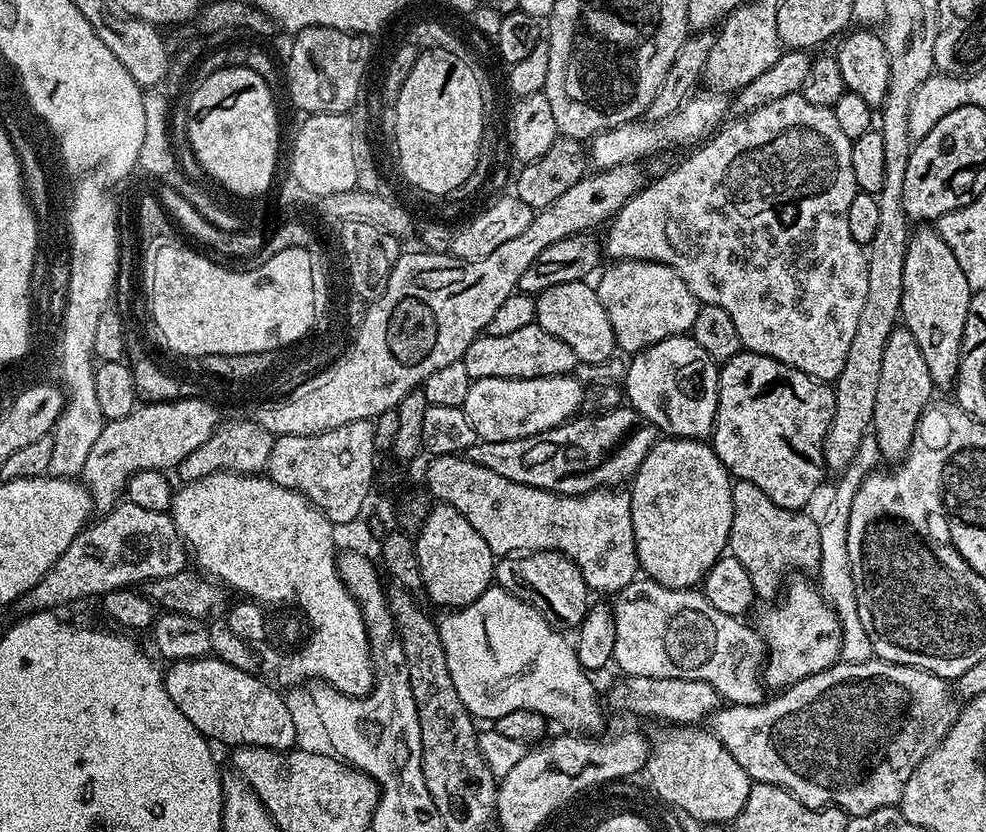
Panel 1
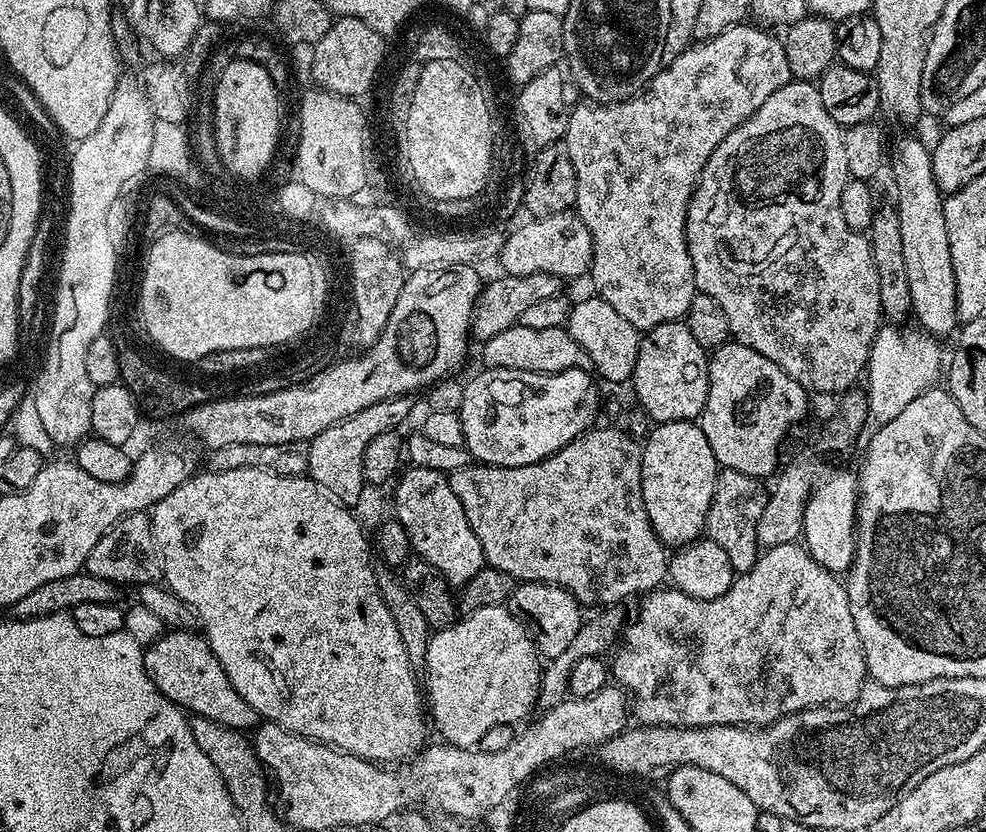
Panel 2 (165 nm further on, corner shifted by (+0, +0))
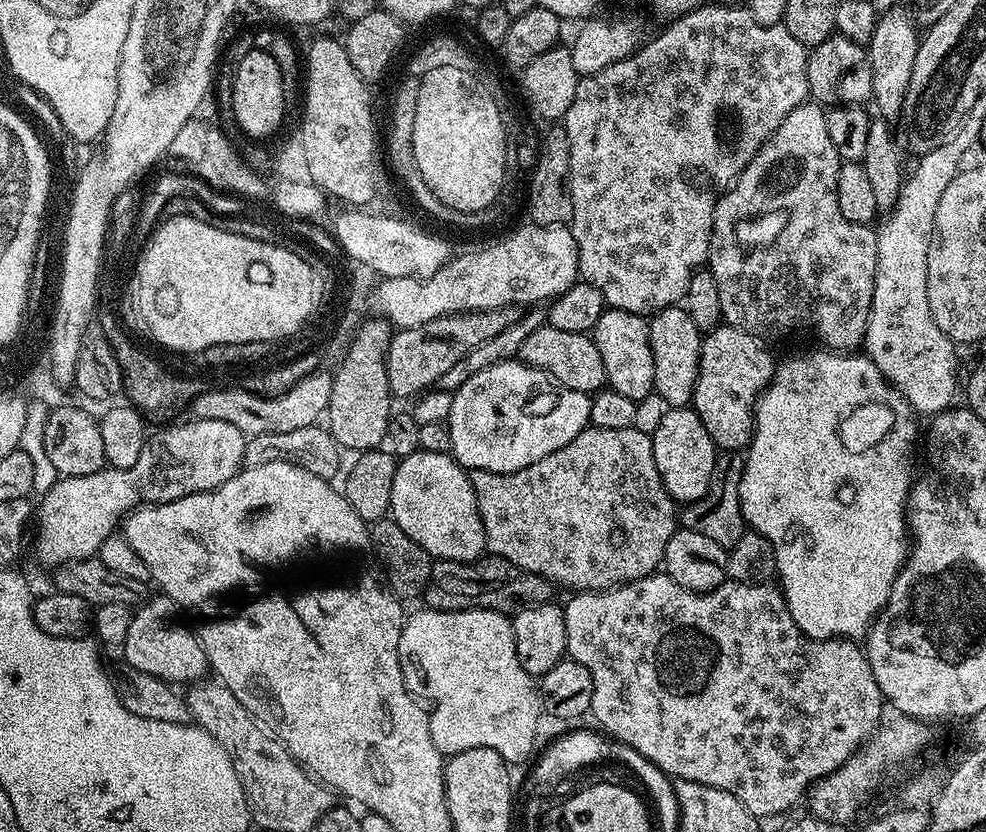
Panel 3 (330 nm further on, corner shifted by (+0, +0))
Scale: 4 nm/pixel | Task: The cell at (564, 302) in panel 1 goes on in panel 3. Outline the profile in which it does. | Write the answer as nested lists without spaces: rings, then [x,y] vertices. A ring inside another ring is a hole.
[[[605,307],[590,335],[598,346],[598,354],[602,354],[606,384],[611,391],[626,394],[626,398],[634,401],[640,401],[654,392],[654,354],[650,350],[648,320],[645,317]]]

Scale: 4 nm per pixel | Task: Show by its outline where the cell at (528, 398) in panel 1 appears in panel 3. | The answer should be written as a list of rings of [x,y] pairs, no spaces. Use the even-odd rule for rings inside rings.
[[[519,359],[503,360],[474,374],[470,382],[452,393],[452,405],[446,421],[452,442],[451,455],[466,470],[517,472],[526,466],[534,466],[534,462],[542,462],[542,458],[554,454],[554,450],[562,450],[562,446],[589,427],[591,405],[592,396],[589,393],[557,384],[542,370],[521,364]]]

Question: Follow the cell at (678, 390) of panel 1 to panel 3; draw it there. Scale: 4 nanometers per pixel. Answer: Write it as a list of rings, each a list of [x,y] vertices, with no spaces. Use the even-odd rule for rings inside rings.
[[[673,306],[662,309],[648,320],[648,333],[650,334],[650,350],[654,354],[654,392],[673,408],[691,405],[700,365],[700,341],[702,339],[700,328],[694,326],[694,321],[690,319],[690,314],[683,306]]]

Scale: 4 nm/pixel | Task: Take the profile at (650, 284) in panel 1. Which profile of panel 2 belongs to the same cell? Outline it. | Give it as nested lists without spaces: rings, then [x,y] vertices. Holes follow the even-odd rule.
[[[748,22],[736,24],[722,34],[693,43],[685,48],[682,54],[678,54],[674,58],[674,62],[670,62],[670,66],[663,68],[648,83],[644,91],[637,92],[628,100],[619,100],[613,104],[580,102],[584,104],[578,105],[577,108],[575,105],[569,111],[566,134],[562,142],[570,154],[570,162],[574,162],[574,174],[576,175],[574,211],[576,215],[582,218],[586,230],[590,230],[590,238],[592,239],[590,281],[592,280],[593,286],[596,287],[593,288],[595,295],[599,296],[601,300],[610,302],[610,306],[614,306],[614,310],[618,310],[618,314],[622,314],[622,318],[626,318],[626,322],[630,322],[630,326],[635,328],[647,330],[654,326],[662,326],[666,322],[683,321],[687,317],[690,302],[694,302],[697,291],[694,266],[690,258],[686,234],[684,233],[686,230],[686,210],[693,192],[696,191],[696,184],[700,180],[702,170],[706,166],[710,154],[718,146],[718,142],[722,142],[722,138],[726,138],[726,134],[730,134],[742,122],[746,122],[746,118],[750,118],[755,114],[758,108],[762,106],[762,102],[766,102],[766,98],[770,98],[770,94],[774,94],[774,90],[786,86],[788,81],[793,79],[790,62],[786,62],[783,39],[779,35],[771,36],[768,33],[771,31],[765,30],[763,27],[755,26],[756,28],[751,28],[750,25],[751,23]]]

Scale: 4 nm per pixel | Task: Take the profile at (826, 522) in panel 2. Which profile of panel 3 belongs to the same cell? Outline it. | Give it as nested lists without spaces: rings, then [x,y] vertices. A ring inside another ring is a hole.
[[[819,350],[820,352],[800,352],[797,356],[792,356],[789,360],[779,361],[776,364],[776,373],[772,376],[772,380],[768,383],[768,389],[756,401],[756,423],[752,430],[752,442],[746,449],[744,456],[744,473],[742,474],[742,482],[740,483],[740,505],[742,506],[742,514],[744,515],[744,523],[751,531],[764,535],[769,540],[770,546],[776,555],[776,571],[778,573],[778,587],[784,594],[784,601],[788,604],[790,614],[794,618],[794,622],[798,626],[798,630],[804,635],[809,636],[812,640],[834,640],[843,638],[845,640],[859,641],[861,638],[867,637],[869,628],[872,627],[872,621],[885,611],[888,595],[892,589],[894,578],[903,568],[905,559],[908,555],[910,547],[910,533],[906,523],[906,509],[908,506],[908,493],[912,491],[914,483],[914,471],[912,472],[912,443],[916,440],[916,420],[917,413],[913,412],[912,407],[906,402],[906,398],[897,388],[892,387],[884,375],[878,370],[878,366],[874,366],[872,359],[866,354],[857,354],[856,352],[834,352],[831,350]]]

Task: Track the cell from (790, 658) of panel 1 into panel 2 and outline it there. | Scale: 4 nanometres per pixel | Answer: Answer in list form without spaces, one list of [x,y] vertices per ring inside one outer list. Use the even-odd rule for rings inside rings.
[[[795,542],[765,547],[757,555],[751,570],[739,573],[733,579],[730,590],[726,590],[726,594],[718,598],[699,600],[682,594],[677,588],[661,586],[647,593],[640,602],[640,609],[636,612],[636,621],[632,625],[629,623],[623,629],[622,641],[615,649],[616,657],[610,660],[610,676],[630,697],[631,715],[636,715],[640,719],[637,721],[649,728],[659,724],[667,728],[705,728],[719,724],[767,726],[773,724],[775,720],[781,720],[784,716],[807,708],[851,704],[860,696],[860,690],[866,683],[868,667],[864,661],[864,651],[862,642],[858,638],[858,630],[854,626],[854,614],[850,614],[850,598],[845,581],[837,573],[821,566],[809,554],[803,543]]]

